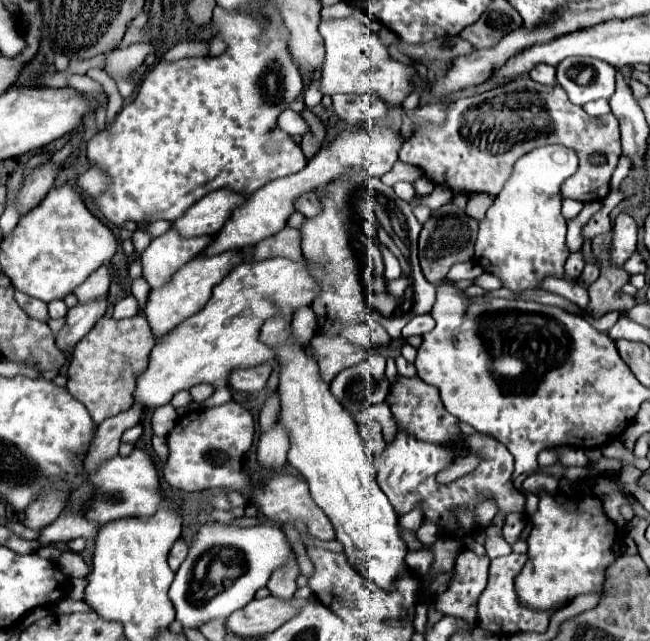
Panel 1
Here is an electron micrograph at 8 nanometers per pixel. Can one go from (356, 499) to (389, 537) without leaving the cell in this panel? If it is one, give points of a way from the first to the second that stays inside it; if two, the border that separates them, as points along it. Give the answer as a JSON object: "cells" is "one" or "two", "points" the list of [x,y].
{"cells":"one","points":[[383,532]]}

